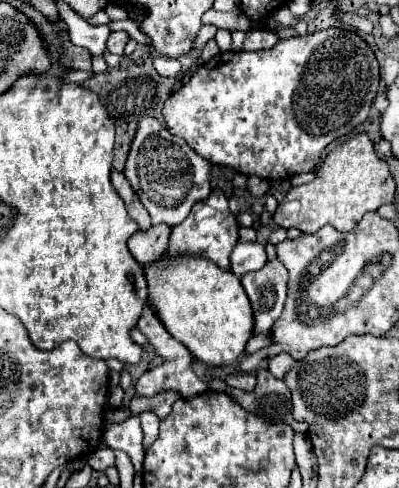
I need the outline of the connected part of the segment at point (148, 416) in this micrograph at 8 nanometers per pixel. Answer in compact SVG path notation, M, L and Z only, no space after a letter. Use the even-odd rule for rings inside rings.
M143 411L143 413L139 415L139 419L141 419L143 433L145 433L143 445L145 445L145 449L147 449L147 447L157 439L157 435L159 435L159 417L157 417L153 411Z

